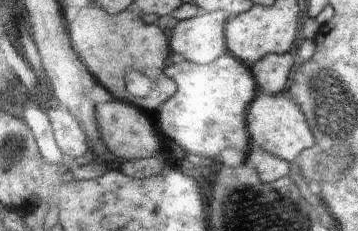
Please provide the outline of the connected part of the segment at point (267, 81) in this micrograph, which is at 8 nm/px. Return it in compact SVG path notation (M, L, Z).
M268 54L252 64L256 82L260 83L260 90L266 94L282 93L288 82L288 74L294 64L293 54Z

